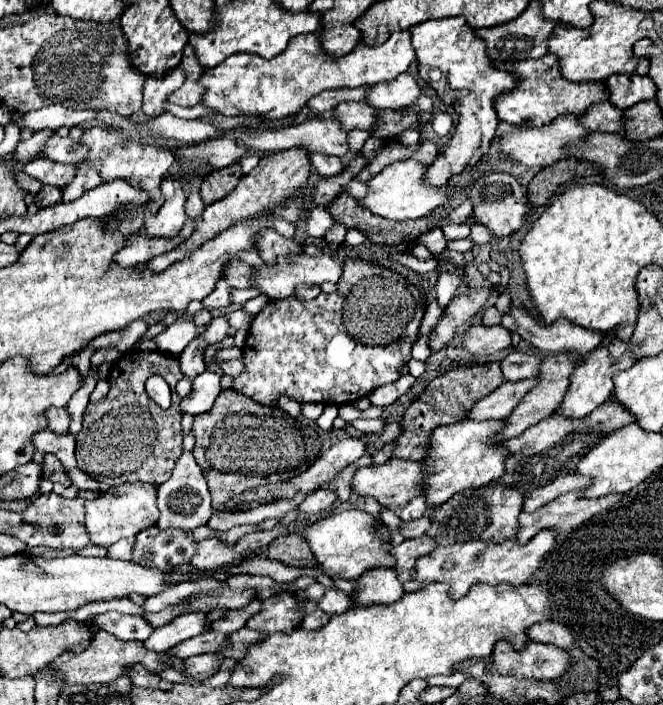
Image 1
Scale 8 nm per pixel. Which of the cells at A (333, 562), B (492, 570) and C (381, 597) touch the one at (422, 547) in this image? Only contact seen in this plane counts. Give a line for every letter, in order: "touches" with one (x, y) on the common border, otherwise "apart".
A: touches (392, 556)
B: touches (418, 558)
C: touches (397, 575)

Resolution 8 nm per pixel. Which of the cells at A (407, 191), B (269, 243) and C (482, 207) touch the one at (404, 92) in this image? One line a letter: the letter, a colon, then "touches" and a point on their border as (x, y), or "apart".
A: apart
B: apart
C: apart

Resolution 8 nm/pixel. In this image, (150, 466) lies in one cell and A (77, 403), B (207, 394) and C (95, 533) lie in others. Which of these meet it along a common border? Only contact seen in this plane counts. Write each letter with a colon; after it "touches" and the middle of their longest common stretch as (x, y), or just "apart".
A: touches (83, 415)
B: touches (180, 408)
C: touches (131, 483)

